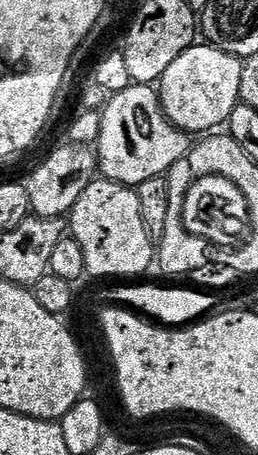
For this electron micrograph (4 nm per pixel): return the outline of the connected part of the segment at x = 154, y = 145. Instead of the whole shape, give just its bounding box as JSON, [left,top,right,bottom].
[94,88,177,188]

